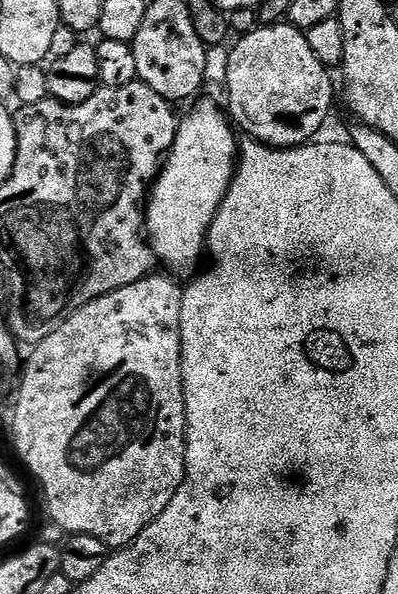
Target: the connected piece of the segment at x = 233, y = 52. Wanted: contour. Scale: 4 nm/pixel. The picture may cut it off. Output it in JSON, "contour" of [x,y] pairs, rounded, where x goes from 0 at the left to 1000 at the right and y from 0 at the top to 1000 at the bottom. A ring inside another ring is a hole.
{"contour":[[[696,39],[646,45],[601,61],[593,69],[578,82],[573,130],[563,145],[565,155],[578,155],[573,190],[585,209],[601,219],[608,215],[621,232],[693,251],[741,251],[749,244],[781,242],[829,197],[829,182],[839,177],[839,143],[829,138],[832,118],[789,91],[769,56],[741,42]]]}

